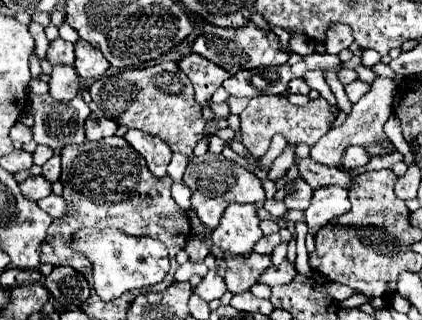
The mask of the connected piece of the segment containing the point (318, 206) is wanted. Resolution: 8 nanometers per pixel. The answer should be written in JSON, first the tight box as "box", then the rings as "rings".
{"box":[306,185,348,235],"rings":[[[338,185],[316,189],[312,195],[312,203],[306,209],[306,223],[310,227],[310,233],[314,235],[324,223],[328,223],[332,217],[344,215],[348,209],[348,193]]]}

